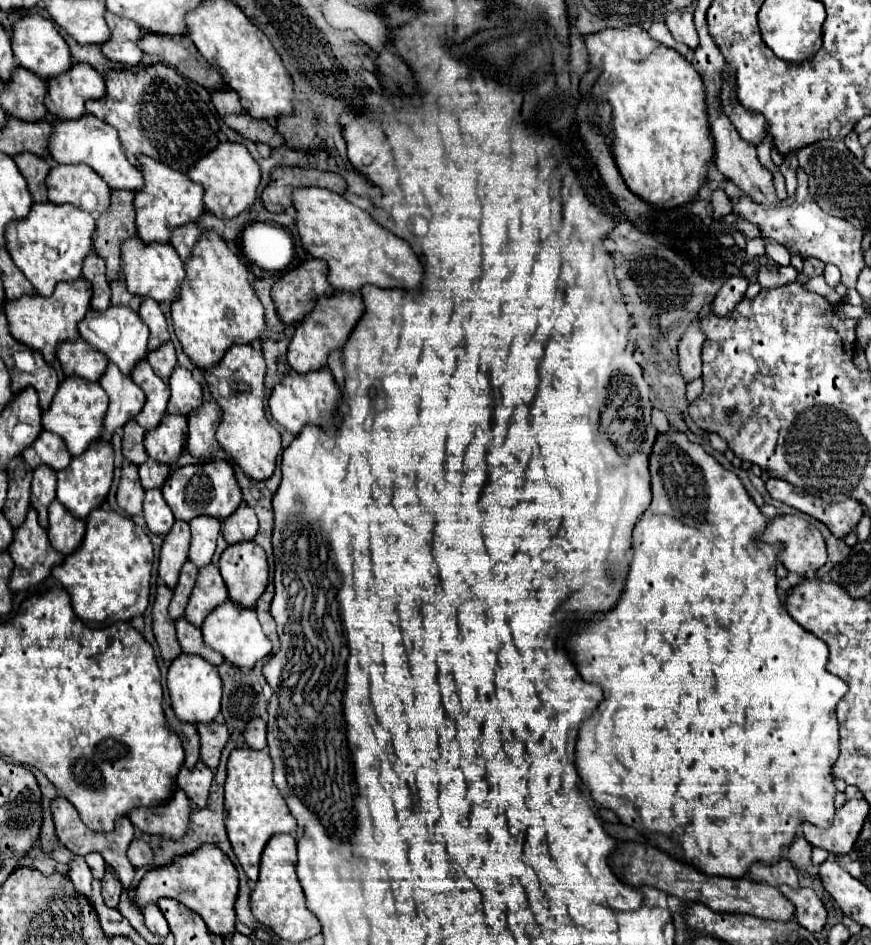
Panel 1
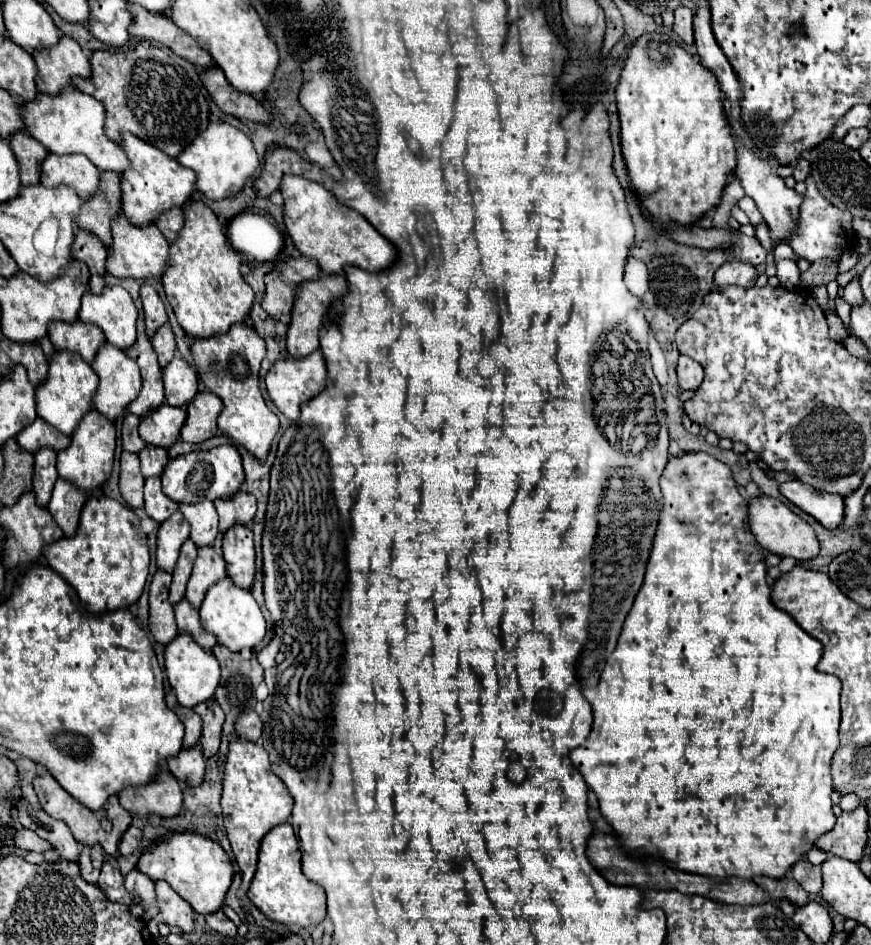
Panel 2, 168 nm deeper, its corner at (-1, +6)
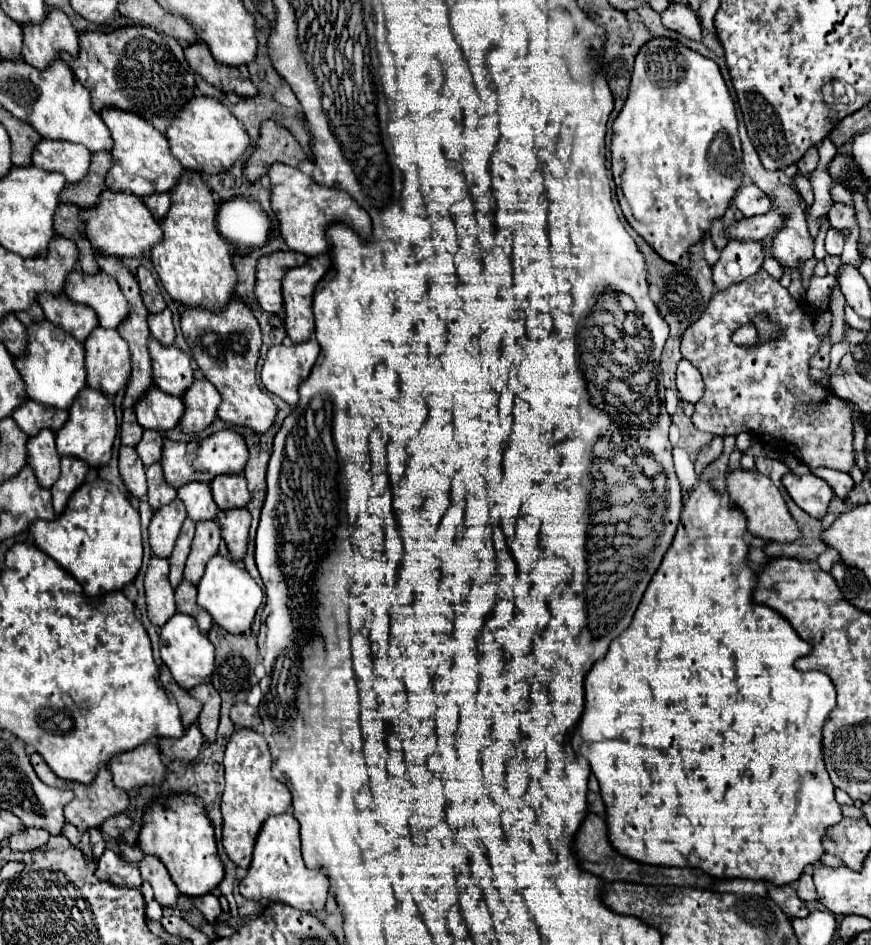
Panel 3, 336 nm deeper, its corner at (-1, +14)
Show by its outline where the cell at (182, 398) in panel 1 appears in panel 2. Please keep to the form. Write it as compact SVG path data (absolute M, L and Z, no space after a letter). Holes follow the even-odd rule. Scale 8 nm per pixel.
M175 357L163 369L163 383L165 383L165 401L173 407L185 407L197 395L199 389L197 373L181 357Z

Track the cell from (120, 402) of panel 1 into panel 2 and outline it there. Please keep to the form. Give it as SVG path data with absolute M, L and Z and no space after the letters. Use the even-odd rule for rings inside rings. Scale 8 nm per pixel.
M109 343L101 345L91 367L99 377L93 405L109 421L115 421L141 391L143 381L139 367L121 349Z

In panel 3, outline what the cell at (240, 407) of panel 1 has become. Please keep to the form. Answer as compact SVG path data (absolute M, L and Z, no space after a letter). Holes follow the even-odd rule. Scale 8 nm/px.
M231 299L219 313L207 311L203 307L183 307L181 331L191 349L191 357L223 397L217 415L227 423L249 427L255 433L265 433L273 425L277 407L269 393L259 389L255 379L261 329L251 309L241 299Z

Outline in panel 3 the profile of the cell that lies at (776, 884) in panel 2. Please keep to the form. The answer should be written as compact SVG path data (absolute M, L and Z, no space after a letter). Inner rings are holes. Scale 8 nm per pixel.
M767 883L767 887L769 887L769 897L777 903L777 907L781 911L787 913L789 919L793 919L793 917L807 917L809 915L807 907L805 907L805 901L801 901L797 897L797 893L795 893L795 889L791 885L777 887L773 883Z

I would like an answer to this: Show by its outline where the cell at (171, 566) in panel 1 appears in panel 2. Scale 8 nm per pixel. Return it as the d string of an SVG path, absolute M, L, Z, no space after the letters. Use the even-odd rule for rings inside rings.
M173 513L157 533L157 565L159 569L171 573L175 569L179 549L189 539L189 523L185 521L183 513Z

